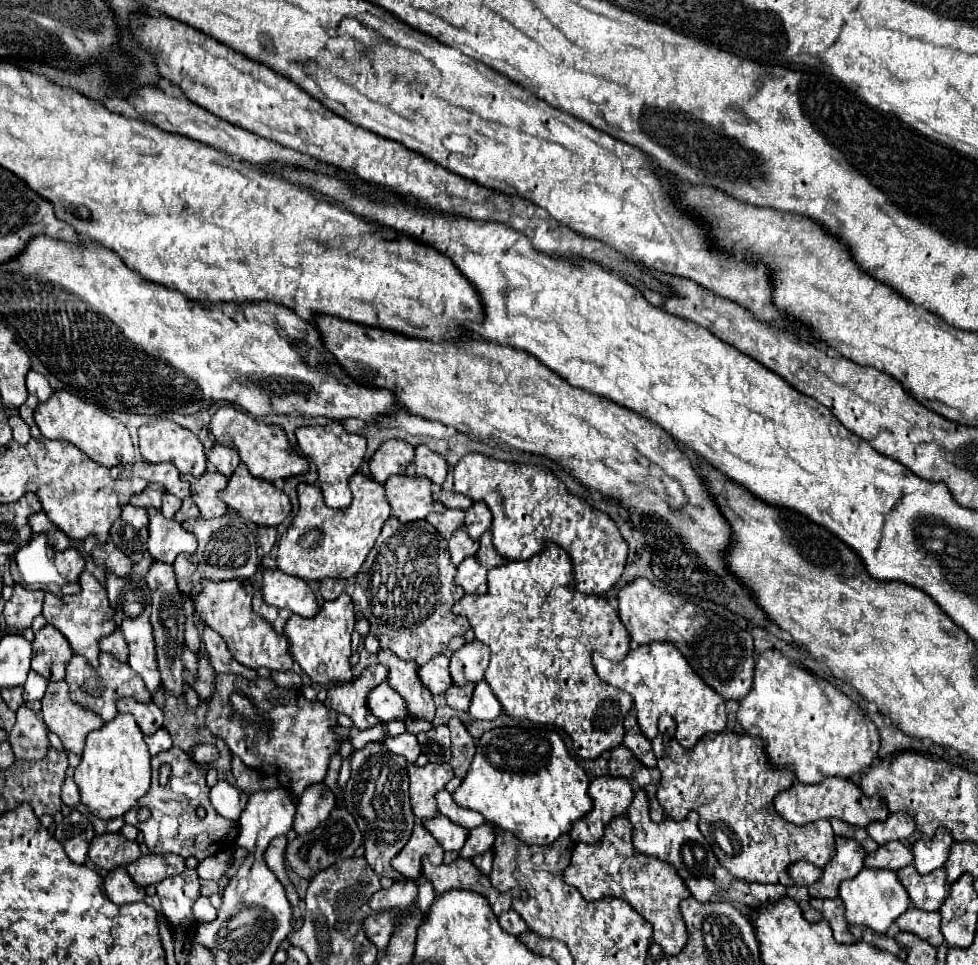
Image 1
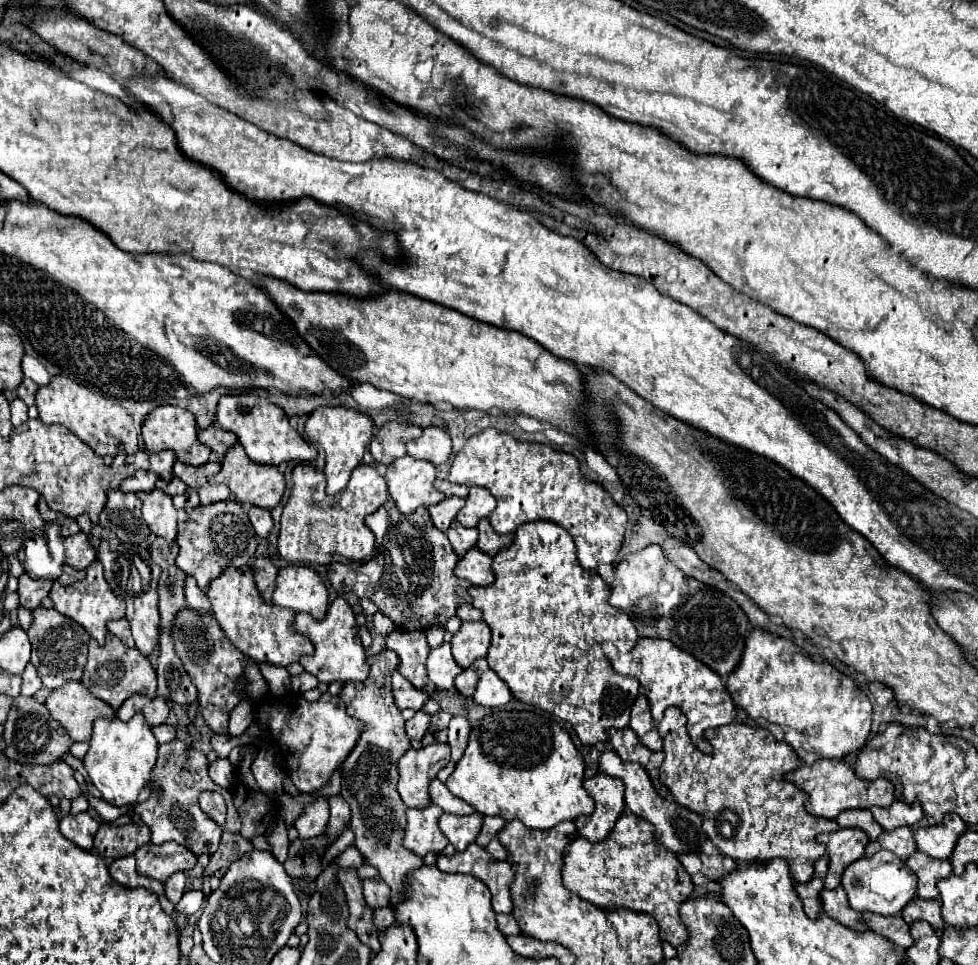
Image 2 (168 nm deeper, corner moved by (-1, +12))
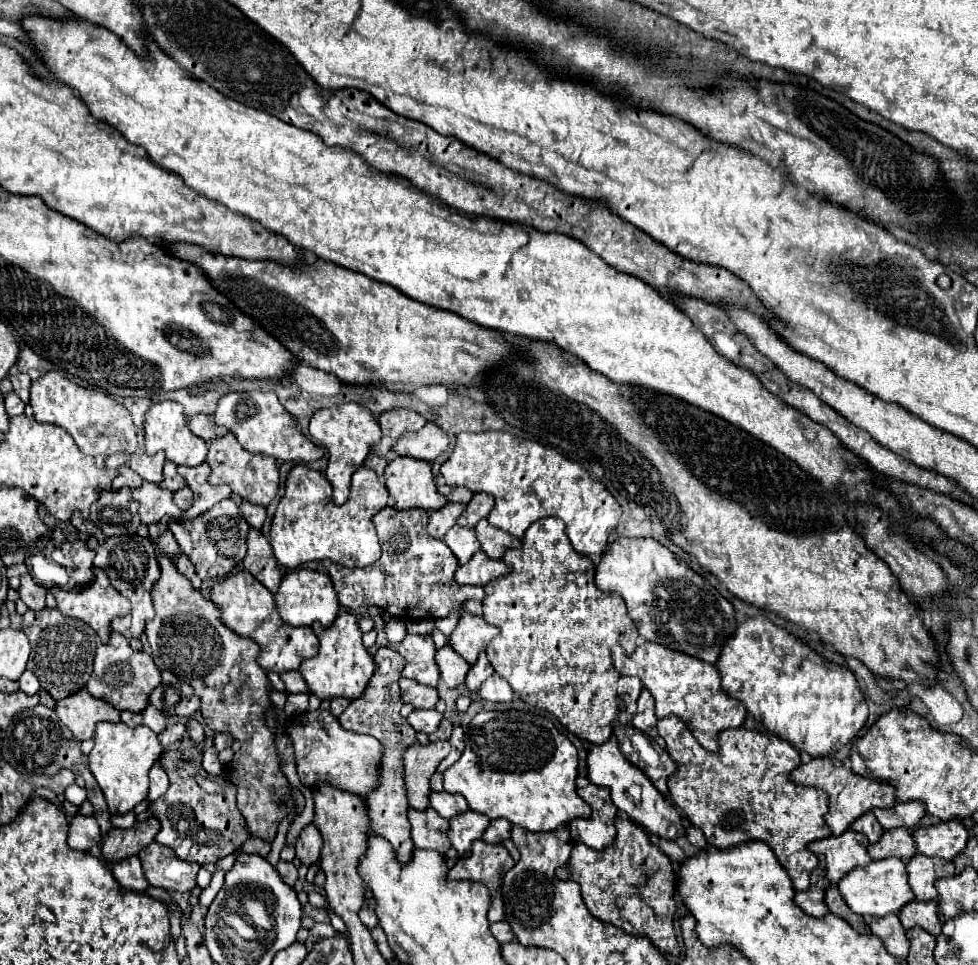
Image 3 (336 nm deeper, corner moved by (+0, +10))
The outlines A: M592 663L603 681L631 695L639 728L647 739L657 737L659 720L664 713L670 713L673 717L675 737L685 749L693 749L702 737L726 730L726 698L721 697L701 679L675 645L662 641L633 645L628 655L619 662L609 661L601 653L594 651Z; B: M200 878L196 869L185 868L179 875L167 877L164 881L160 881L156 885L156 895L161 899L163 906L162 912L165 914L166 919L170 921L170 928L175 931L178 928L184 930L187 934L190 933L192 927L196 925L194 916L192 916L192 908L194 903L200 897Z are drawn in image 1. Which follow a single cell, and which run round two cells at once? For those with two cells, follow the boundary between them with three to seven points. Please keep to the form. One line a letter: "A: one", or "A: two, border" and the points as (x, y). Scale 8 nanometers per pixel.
A: one
B: one

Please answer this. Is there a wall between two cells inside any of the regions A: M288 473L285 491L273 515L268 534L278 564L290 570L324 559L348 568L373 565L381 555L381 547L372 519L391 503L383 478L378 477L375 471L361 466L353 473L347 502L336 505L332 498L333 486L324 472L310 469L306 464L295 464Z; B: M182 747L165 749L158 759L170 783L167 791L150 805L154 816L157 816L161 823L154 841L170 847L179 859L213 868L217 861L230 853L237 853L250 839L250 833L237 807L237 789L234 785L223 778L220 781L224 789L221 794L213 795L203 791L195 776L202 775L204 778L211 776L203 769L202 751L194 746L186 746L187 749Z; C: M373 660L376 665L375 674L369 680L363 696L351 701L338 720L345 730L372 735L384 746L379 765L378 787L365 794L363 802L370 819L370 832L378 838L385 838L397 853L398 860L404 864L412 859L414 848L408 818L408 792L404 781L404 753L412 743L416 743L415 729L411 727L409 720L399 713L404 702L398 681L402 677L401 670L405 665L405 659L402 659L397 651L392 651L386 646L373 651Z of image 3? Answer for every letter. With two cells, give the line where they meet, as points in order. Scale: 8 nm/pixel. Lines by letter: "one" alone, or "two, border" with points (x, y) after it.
A: one
B: one
C: one

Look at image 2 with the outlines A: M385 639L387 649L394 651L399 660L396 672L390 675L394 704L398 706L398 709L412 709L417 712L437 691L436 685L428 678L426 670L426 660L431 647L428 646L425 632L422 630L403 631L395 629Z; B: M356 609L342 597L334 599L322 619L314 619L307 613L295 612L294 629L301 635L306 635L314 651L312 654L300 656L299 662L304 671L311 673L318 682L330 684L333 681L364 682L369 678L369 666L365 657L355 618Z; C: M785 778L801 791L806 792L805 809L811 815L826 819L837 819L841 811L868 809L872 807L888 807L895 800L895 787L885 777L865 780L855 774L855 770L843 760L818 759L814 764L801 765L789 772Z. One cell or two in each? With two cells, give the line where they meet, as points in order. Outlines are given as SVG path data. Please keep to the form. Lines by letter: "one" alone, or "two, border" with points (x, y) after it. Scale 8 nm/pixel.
A: two, border (396, 672), (399, 672), (429, 696)
B: one
C: one

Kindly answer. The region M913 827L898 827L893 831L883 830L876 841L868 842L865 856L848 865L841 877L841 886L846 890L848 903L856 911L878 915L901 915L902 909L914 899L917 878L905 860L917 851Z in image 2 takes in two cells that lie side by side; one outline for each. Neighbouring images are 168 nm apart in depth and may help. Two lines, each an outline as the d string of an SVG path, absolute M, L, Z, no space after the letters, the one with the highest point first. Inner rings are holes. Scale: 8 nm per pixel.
M898 827L893 831L883 830L876 841L868 842L865 847L865 856L872 856L881 849L891 851L902 860L908 859L917 851L917 845L913 837L913 827Z
M881 849L872 856L863 856L848 865L841 877L841 886L846 890L848 903L856 911L878 915L901 915L902 909L914 899L917 878L914 871L891 851Z

